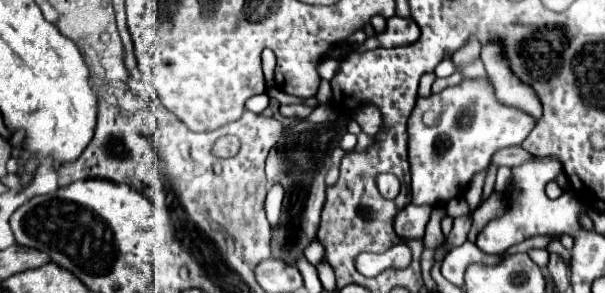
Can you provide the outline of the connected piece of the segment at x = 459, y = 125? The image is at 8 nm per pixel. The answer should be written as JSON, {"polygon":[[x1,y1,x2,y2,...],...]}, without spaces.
{"polygon":[[490,77,482,79,464,79,462,85,446,87,440,93,428,97,418,97,408,119,408,159,412,175,412,203,416,205,446,205,450,199,464,195,470,179,490,165,494,151,502,147,520,145,528,133,536,127,536,119,528,113,502,105,494,95,494,85]]}

